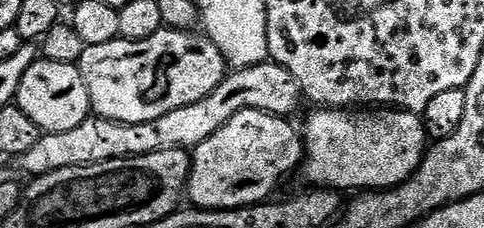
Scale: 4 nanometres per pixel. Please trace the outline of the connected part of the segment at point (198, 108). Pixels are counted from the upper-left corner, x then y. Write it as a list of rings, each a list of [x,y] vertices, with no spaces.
[[[267,62],[251,68],[239,68],[226,75],[220,86],[216,86],[212,94],[200,98],[200,102],[160,114],[160,118],[152,118],[152,122],[125,124],[91,114],[73,130],[47,132],[36,142],[36,146],[17,157],[16,164],[27,172],[27,177],[33,178],[52,174],[56,170],[68,170],[72,166],[92,166],[96,162],[152,154],[156,150],[192,150],[200,142],[212,138],[212,134],[216,134],[216,130],[220,130],[228,118],[240,114],[240,110],[260,110],[273,116],[289,117],[290,112],[297,110],[298,100],[300,93],[296,78],[292,78],[284,66]]]

